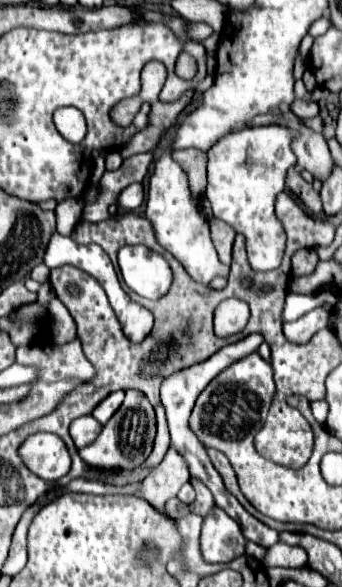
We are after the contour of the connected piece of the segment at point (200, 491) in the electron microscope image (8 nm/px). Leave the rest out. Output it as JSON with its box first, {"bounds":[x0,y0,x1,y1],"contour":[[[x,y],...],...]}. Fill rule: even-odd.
{"bounds":[190,481,216,517],"contour":[[[194,481],[192,485],[194,485],[194,489],[196,489],[196,501],[190,503],[190,511],[204,517],[206,513],[210,513],[210,509],[216,507],[216,505],[214,505],[214,499],[212,499],[212,493],[210,493],[202,483],[198,483],[198,481]]]}

